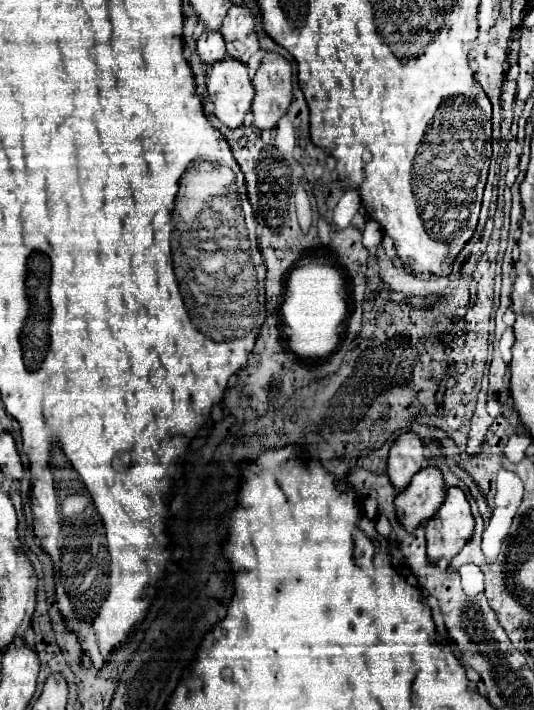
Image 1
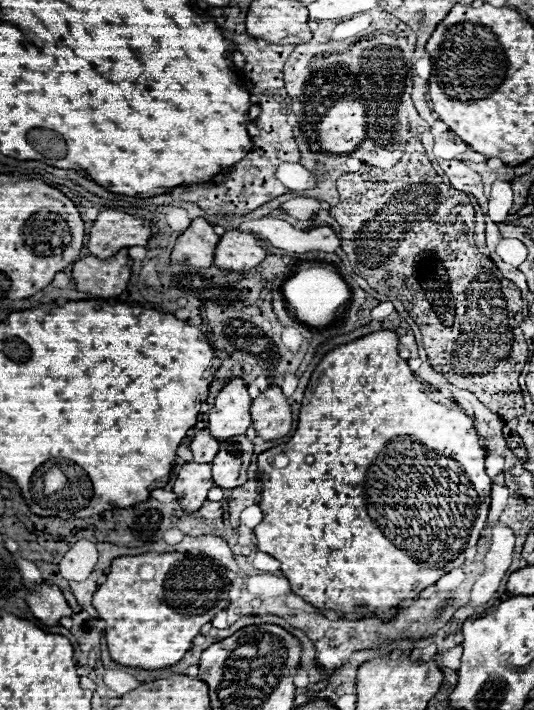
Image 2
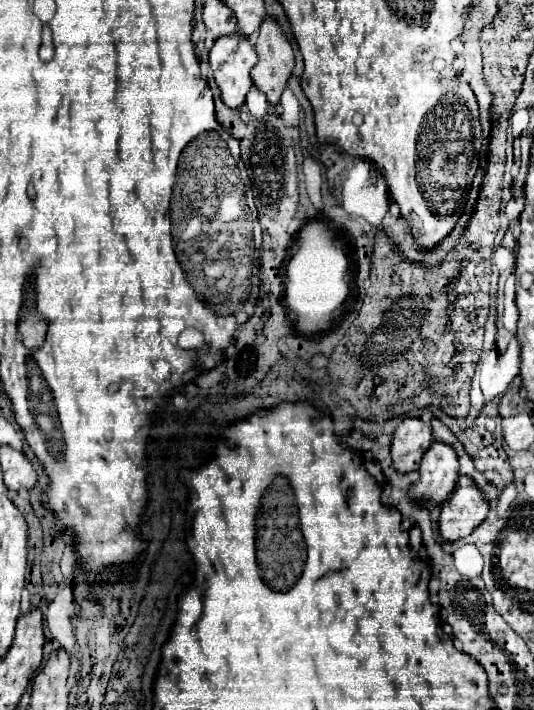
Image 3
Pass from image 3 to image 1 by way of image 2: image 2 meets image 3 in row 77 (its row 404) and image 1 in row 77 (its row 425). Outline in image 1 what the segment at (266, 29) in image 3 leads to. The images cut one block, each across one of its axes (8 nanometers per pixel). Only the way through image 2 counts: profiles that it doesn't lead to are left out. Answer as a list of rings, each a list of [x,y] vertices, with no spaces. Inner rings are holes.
[[[266,52],[256,76],[254,84],[254,126],[262,132],[266,128],[274,128],[280,116],[288,110],[292,100],[292,64],[280,54]]]

